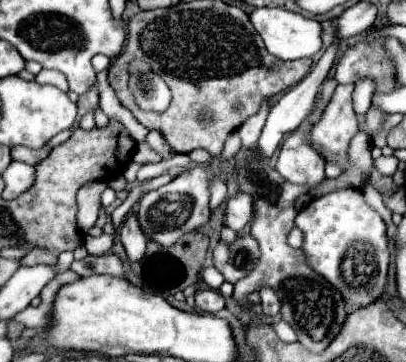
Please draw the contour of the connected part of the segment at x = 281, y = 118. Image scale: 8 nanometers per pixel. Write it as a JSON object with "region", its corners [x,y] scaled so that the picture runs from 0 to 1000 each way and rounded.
{"region":[[[823,102],[818,124],[798,141],[798,152],[793,152],[788,169],[773,180],[773,191],[768,191],[734,235],[724,235],[719,246],[709,246],[709,251],[695,262],[695,273],[670,296],[670,307],[665,307],[665,318],[660,318],[660,334],[655,334],[650,356],[645,356],[645,378],[640,378],[640,390],[635,390],[635,395],[640,395],[640,412],[645,412],[645,428],[650,428],[655,439],[670,434],[670,423],[680,417],[680,406],[685,406],[685,395],[695,390],[700,367],[719,367],[719,362],[768,312],[773,285],[778,285],[778,268],[783,268],[783,240],[788,240],[788,229],[803,218],[808,196],[818,191],[823,169],[828,169],[833,119],[837,119],[837,108]]]}

